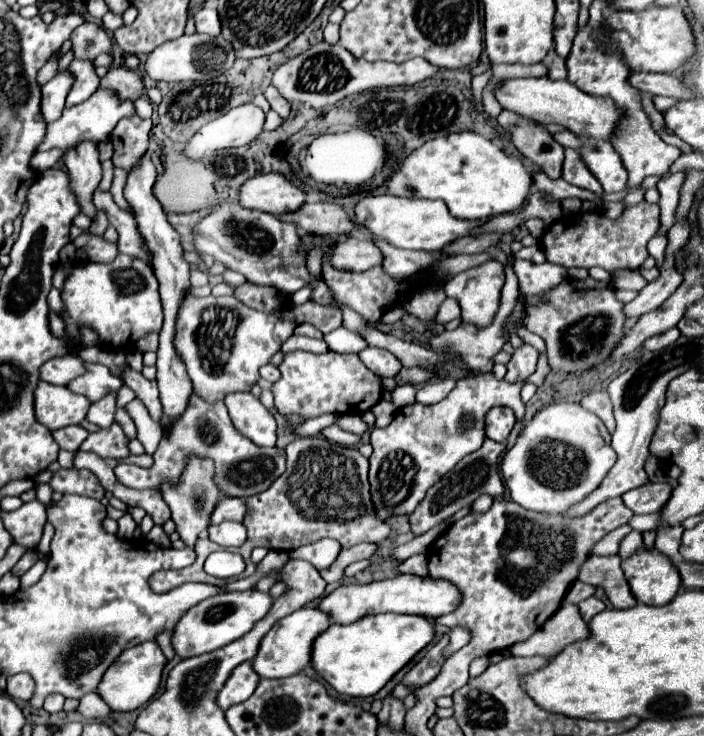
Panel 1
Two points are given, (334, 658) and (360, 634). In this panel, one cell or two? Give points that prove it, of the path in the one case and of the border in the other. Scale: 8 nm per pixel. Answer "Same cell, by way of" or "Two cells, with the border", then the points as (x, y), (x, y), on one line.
Same cell, by way of (333, 653)

